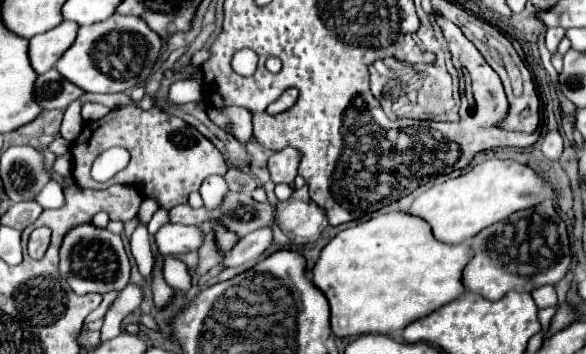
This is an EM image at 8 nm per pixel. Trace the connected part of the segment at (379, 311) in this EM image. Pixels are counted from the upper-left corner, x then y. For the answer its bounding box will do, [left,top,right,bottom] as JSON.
[311,211,471,337]

